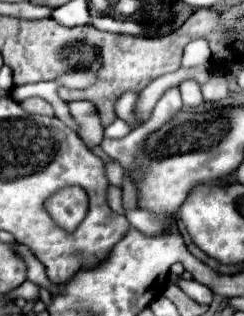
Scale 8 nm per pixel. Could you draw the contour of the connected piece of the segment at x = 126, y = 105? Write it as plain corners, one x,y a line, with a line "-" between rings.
129,92
121,95
115,105
117,116
129,121
129,124
135,124
133,122
133,114
135,114
135,106
138,98
139,94
137,92

